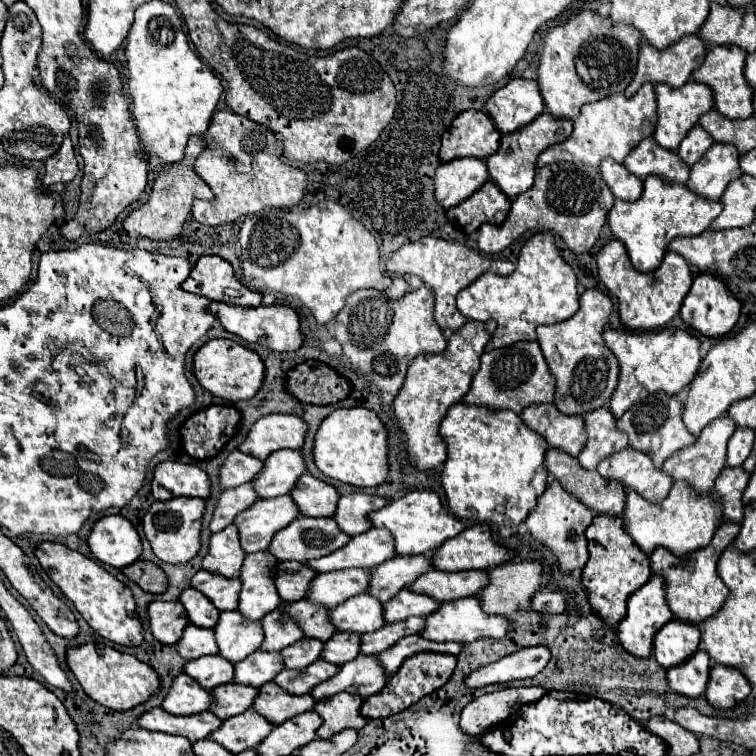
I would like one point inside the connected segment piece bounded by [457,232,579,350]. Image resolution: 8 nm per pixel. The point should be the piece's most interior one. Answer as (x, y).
(542, 289)

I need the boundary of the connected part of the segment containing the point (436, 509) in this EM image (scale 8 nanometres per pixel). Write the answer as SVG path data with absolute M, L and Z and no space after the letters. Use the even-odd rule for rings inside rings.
M413 490L397 500L389 500L381 510L369 514L369 522L375 528L385 528L391 532L395 540L395 552L399 556L405 554L429 554L437 550L447 538L459 534L465 524L455 516L447 514L439 496L429 490Z

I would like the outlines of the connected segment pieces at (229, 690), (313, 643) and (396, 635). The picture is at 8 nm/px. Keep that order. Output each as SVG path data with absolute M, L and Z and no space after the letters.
M235 682L221 684L215 690L211 690L213 702L211 702L209 710L217 718L227 720L231 716L237 716L237 714L243 714L245 710L249 710L255 694L257 694L257 688L253 688L253 686L243 686L243 684L235 684Z
M303 636L299 642L283 648L281 656L283 656L285 668L305 668L319 658L321 650L323 650L323 642Z
M407 618L403 622L395 622L395 624L385 624L381 630L369 632L361 636L361 646L359 646L359 654L379 654L387 648L391 648L397 640L401 640L403 636L409 634L417 634L421 632L425 626L423 618Z

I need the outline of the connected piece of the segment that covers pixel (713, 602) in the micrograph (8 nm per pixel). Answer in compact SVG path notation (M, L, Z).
M729 522L721 524L717 528L711 544L705 546L703 550L695 550L695 554L691 554L691 560L675 558L673 554L669 554L663 548L659 548L659 550L655 550L655 554L651 554L651 570L665 578L667 604L677 620L689 622L689 624L701 624L703 620L707 620L709 616L713 616L721 610L725 598L729 596L729 590L717 574L717 562L719 562L719 556L733 544L737 534L739 534L739 524L729 524Z

